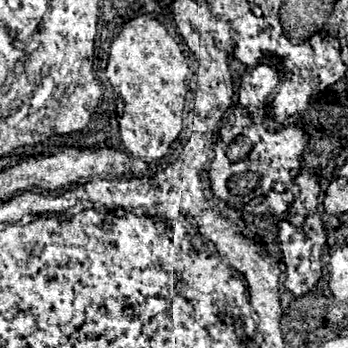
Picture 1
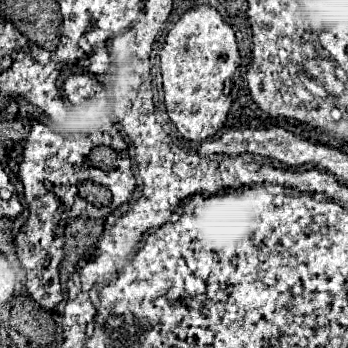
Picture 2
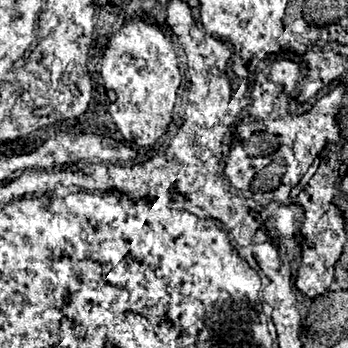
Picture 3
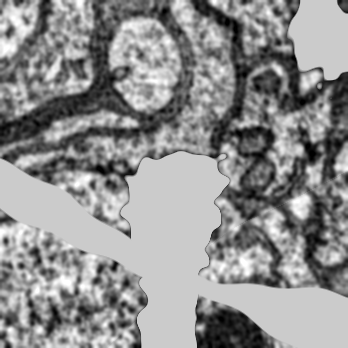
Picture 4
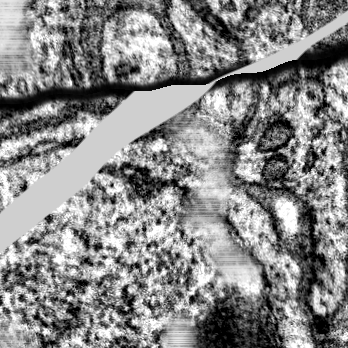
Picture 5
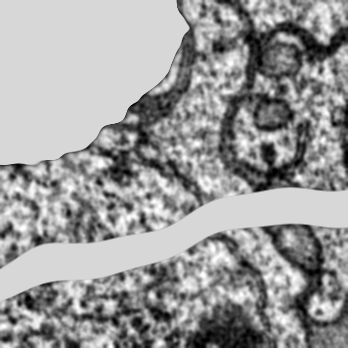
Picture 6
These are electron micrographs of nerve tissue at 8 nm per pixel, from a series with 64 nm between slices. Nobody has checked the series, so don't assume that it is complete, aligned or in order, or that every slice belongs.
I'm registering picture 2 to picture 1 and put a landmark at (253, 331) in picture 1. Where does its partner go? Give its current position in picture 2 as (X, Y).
(94, 346)

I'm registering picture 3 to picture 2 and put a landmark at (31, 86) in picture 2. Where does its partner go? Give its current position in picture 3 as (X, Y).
(325, 77)

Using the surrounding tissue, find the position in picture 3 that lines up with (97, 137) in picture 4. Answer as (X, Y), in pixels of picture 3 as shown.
(92, 160)

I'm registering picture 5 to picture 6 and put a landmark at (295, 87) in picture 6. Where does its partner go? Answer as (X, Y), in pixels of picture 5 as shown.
(302, 97)

